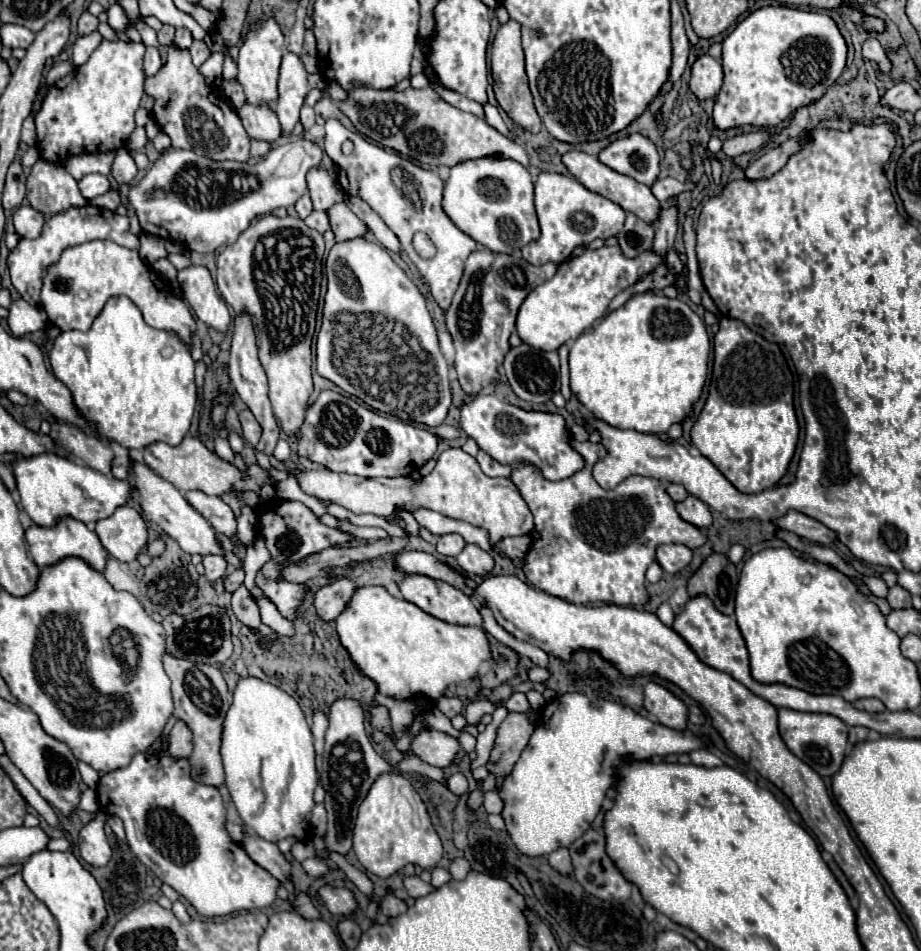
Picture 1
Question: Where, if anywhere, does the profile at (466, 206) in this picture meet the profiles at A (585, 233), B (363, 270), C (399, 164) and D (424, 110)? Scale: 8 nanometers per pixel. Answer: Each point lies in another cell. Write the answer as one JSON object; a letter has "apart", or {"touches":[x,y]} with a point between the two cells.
{"A":{"touches":[536,216]},"B":"apart","C":{"touches":[452,221]},"D":{"touches":[492,154]}}

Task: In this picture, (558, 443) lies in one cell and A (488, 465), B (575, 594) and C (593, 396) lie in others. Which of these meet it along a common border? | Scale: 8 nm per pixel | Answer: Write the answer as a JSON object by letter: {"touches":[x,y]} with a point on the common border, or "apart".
{"A":{"touches":[494,458]},"B":{"touches":[557,479]},"C":"apart"}

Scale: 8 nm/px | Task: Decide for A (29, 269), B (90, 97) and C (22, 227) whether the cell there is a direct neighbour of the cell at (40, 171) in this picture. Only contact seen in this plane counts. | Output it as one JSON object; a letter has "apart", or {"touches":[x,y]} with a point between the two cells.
{"A":{"touches":[67,209]},"B":{"touches":[49,161]},"C":{"touches":[37,210]}}

